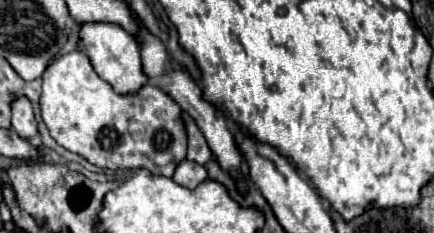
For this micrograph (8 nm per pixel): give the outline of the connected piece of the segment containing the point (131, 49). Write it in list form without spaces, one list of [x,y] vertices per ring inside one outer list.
[[[88,23],[88,25],[80,25],[80,43],[82,49],[88,53],[94,71],[108,81],[116,93],[138,93],[138,89],[142,89],[148,83],[148,77],[142,69],[142,59],[140,59],[140,47],[138,41],[124,31],[120,25],[114,23]]]

